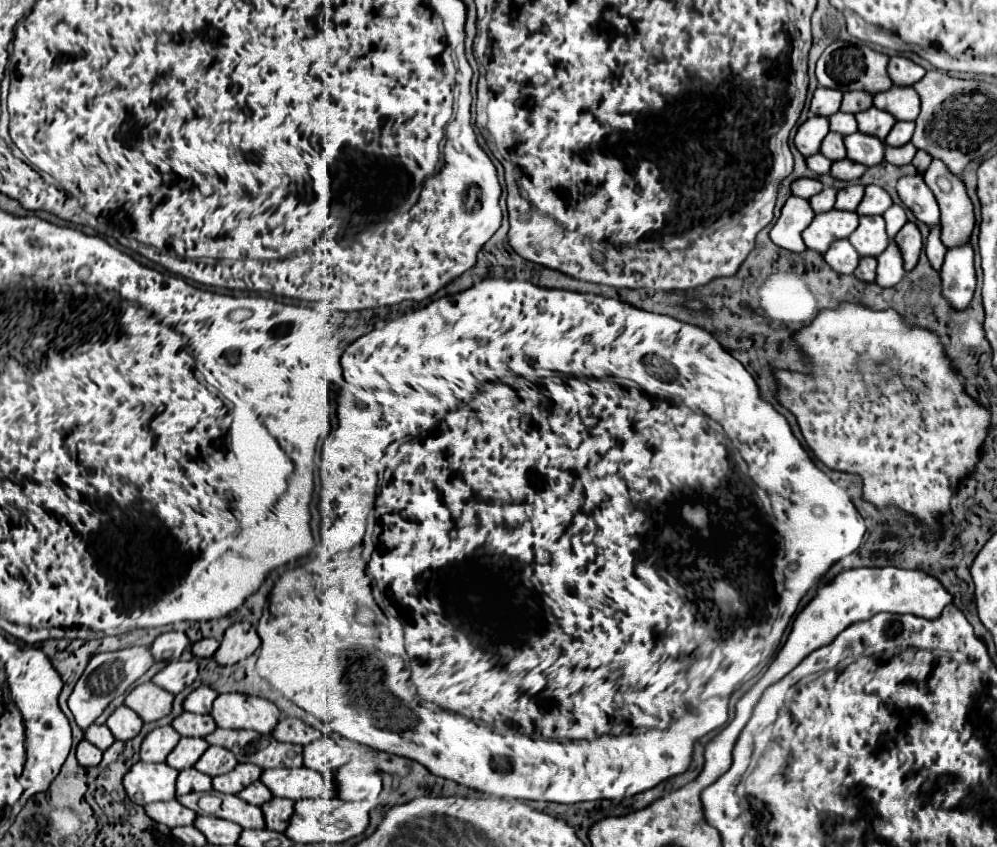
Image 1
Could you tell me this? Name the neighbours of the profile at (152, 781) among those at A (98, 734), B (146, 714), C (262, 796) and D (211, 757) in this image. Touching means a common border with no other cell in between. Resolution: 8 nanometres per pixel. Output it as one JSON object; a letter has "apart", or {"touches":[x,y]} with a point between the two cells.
{"A":"apart","B":"apart","C":"apart","D":"apart"}

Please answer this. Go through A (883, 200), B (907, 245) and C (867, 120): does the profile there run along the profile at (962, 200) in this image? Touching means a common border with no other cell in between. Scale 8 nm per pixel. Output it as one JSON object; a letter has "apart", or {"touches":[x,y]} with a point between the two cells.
{"A":"apart","B":"apart","C":"apart"}

